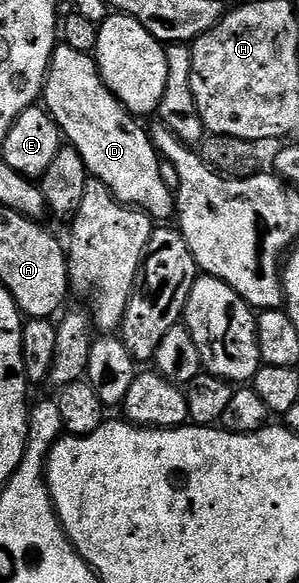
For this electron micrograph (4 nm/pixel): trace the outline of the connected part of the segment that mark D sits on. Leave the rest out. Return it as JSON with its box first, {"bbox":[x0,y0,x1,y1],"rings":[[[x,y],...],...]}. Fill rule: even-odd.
{"bbox":[41,43,176,223],"rings":[[[65,43],[59,44],[54,50],[50,60],[50,70],[46,72],[46,85],[42,88],[41,100],[50,118],[57,123],[62,131],[62,136],[68,142],[69,148],[77,151],[80,159],[84,159],[86,172],[93,180],[104,183],[112,191],[112,195],[124,205],[129,205],[141,212],[147,213],[150,218],[158,223],[175,216],[176,197],[165,186],[160,175],[160,154],[154,148],[154,143],[149,132],[142,130],[142,125],[137,116],[123,107],[114,98],[114,92],[104,83],[98,74],[98,62],[91,54],[72,51]]]}

